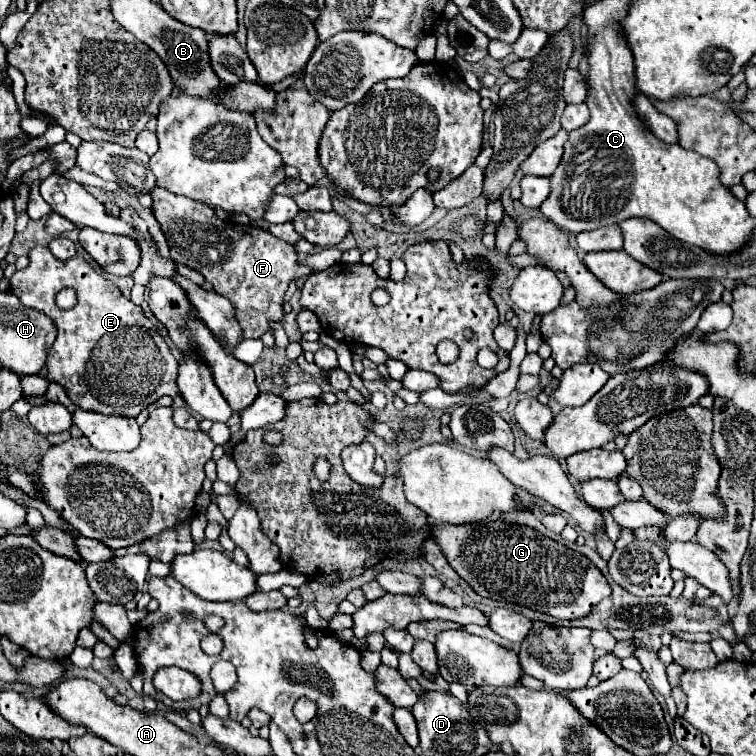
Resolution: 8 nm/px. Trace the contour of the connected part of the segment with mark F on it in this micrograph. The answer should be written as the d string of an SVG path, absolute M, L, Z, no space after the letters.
M155 187L153 213L157 215L171 247L171 259L203 273L213 289L227 297L235 307L243 339L259 339L271 331L271 321L283 319L283 295L293 279L308 277L313 271L297 264L295 245L273 237L255 225L237 225L217 217L217 213L199 201L167 193Z

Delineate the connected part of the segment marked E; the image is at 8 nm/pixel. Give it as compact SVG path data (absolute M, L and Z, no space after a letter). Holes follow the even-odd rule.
M33 247L29 253L29 265L23 271L15 271L11 277L13 293L23 301L23 305L33 307L49 315L57 325L57 339L47 357L47 377L59 383L67 397L85 411L95 411L103 415L117 415L117 417L137 417L149 403L157 401L163 395L175 397L177 389L177 359L169 351L163 337L157 341L151 337L157 327L145 317L143 309L127 299L115 283L99 275L83 257L73 257L67 261L59 261L51 255L47 247ZM71 287L77 291L77 305L69 311L63 311L55 305L55 295Z

